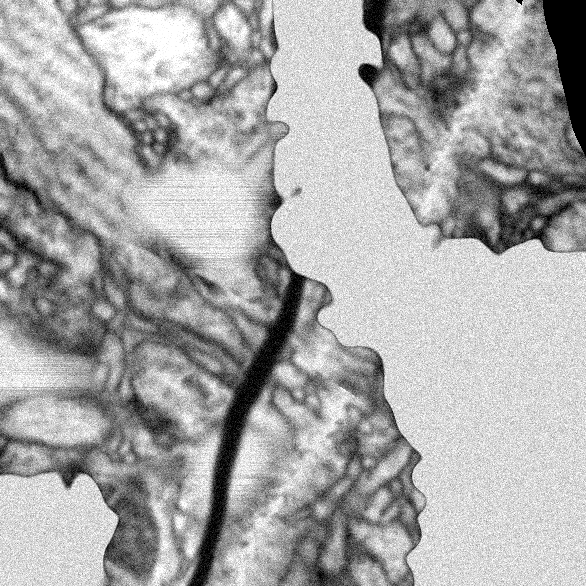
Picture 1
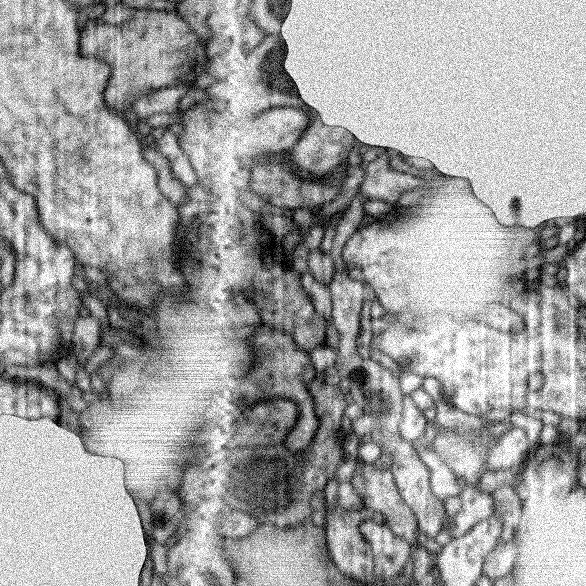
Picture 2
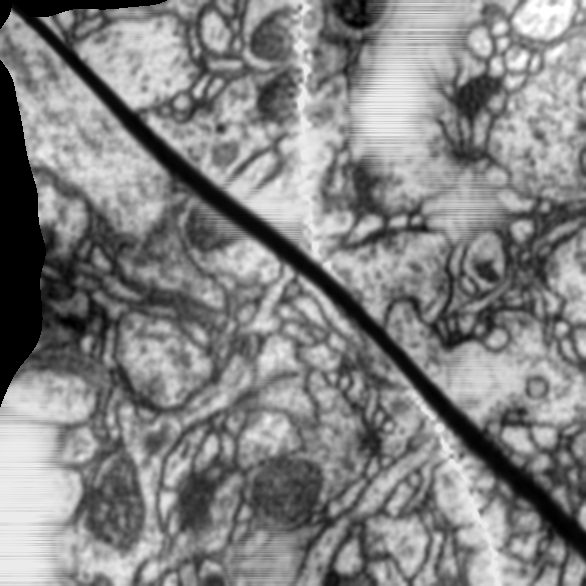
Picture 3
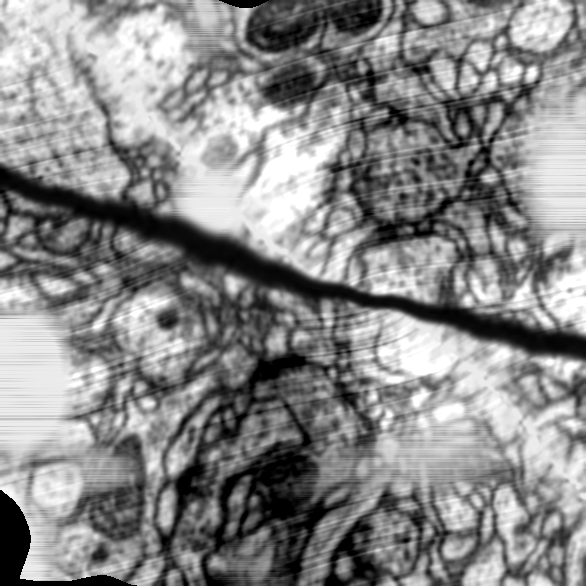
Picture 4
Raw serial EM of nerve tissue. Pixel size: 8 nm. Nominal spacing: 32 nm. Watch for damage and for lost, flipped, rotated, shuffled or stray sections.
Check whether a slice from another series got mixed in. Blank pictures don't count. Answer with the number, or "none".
none

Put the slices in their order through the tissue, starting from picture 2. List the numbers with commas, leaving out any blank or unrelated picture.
2, 1, 3, 4

